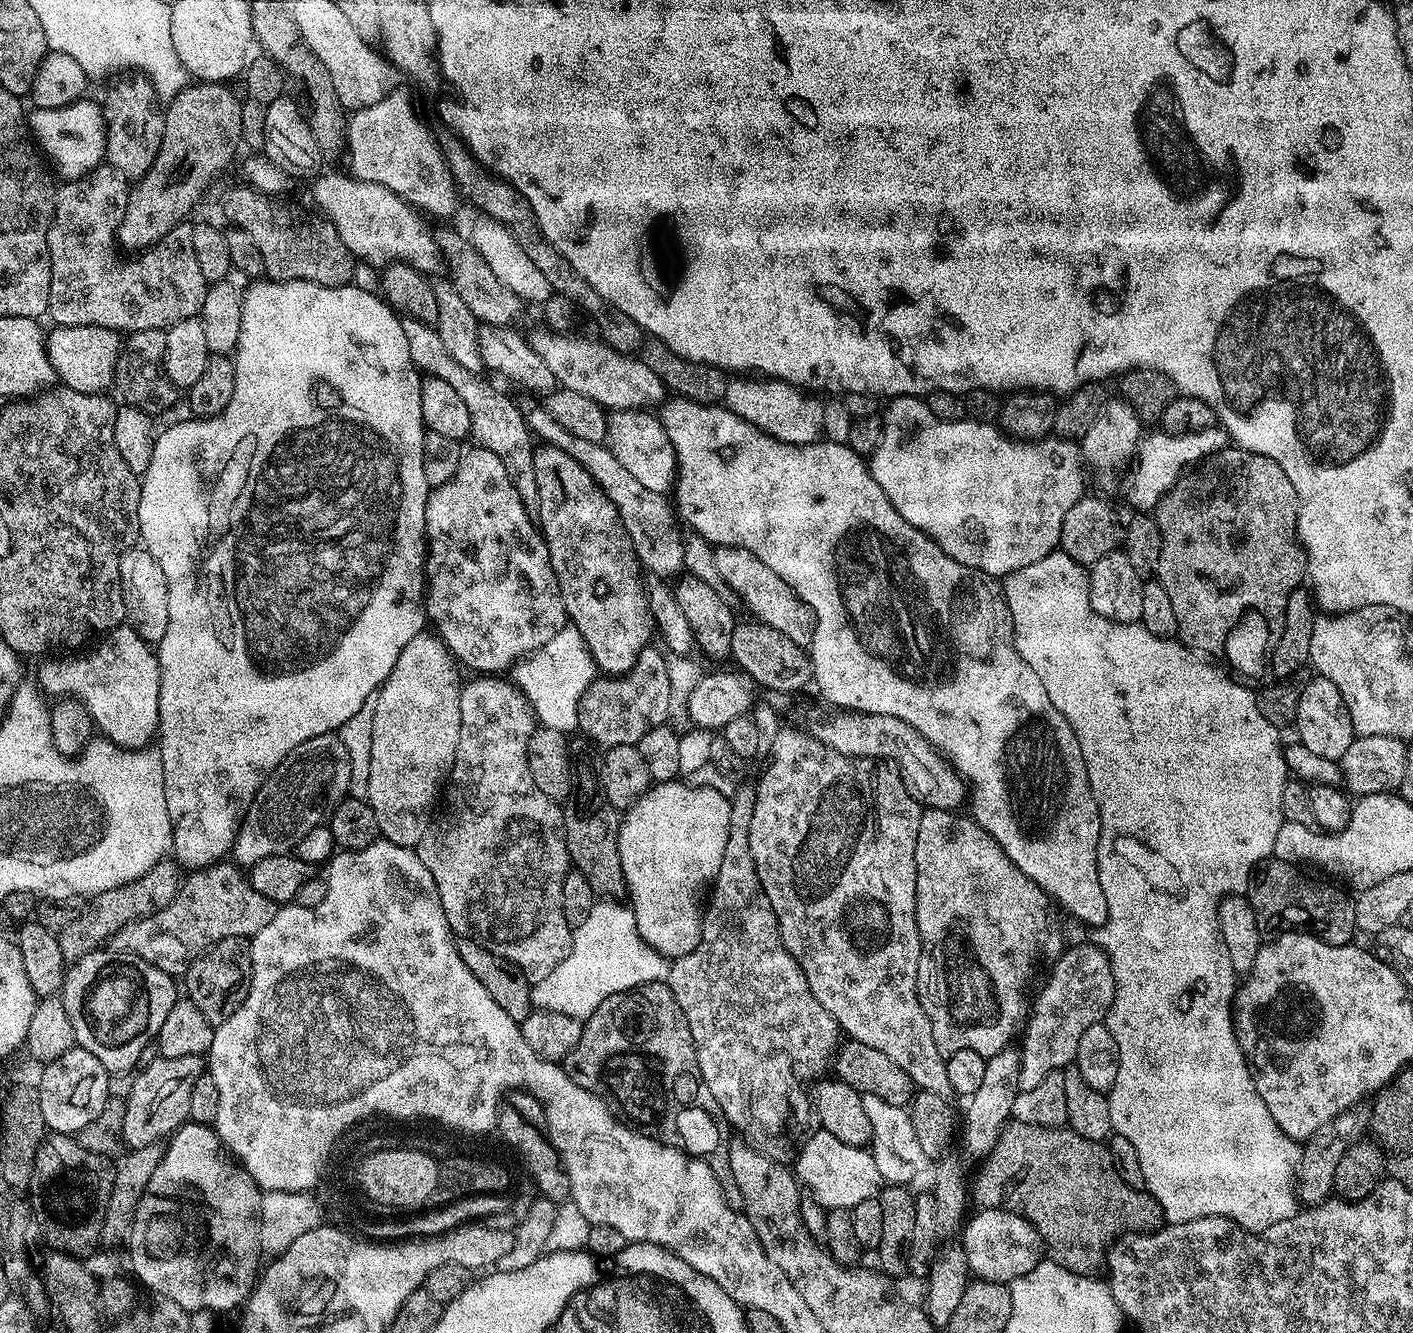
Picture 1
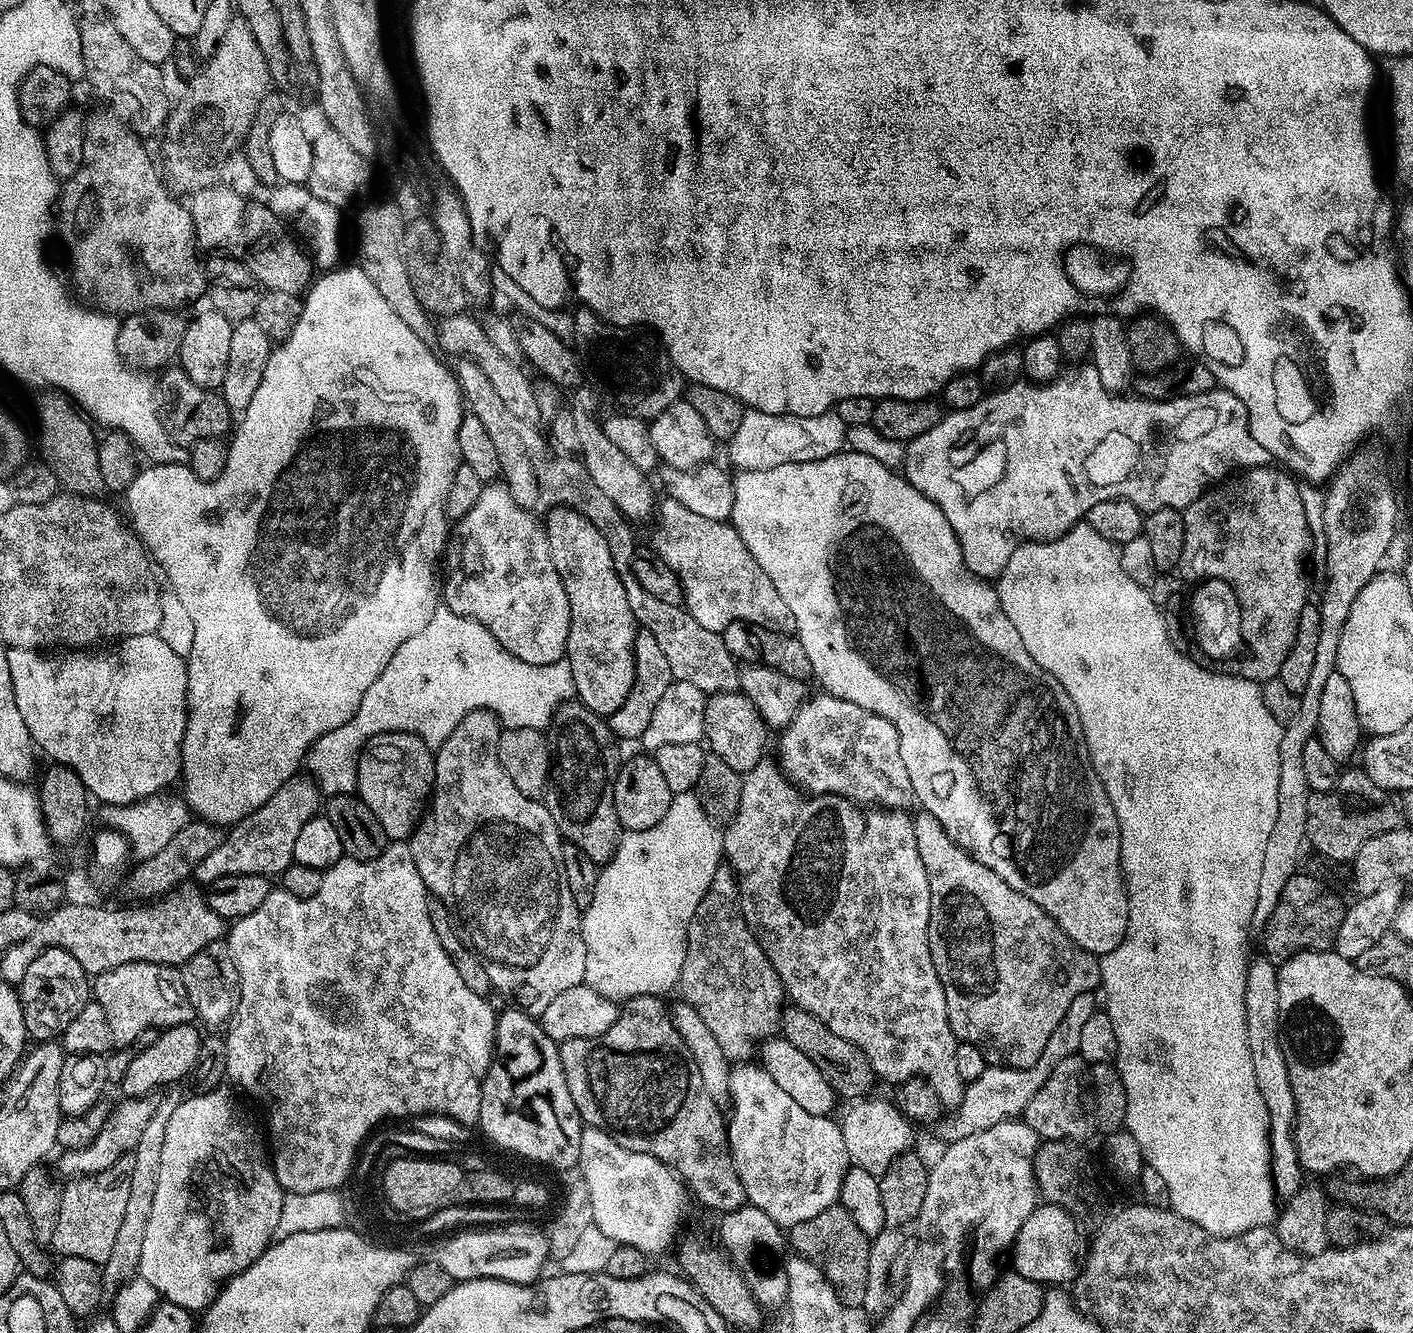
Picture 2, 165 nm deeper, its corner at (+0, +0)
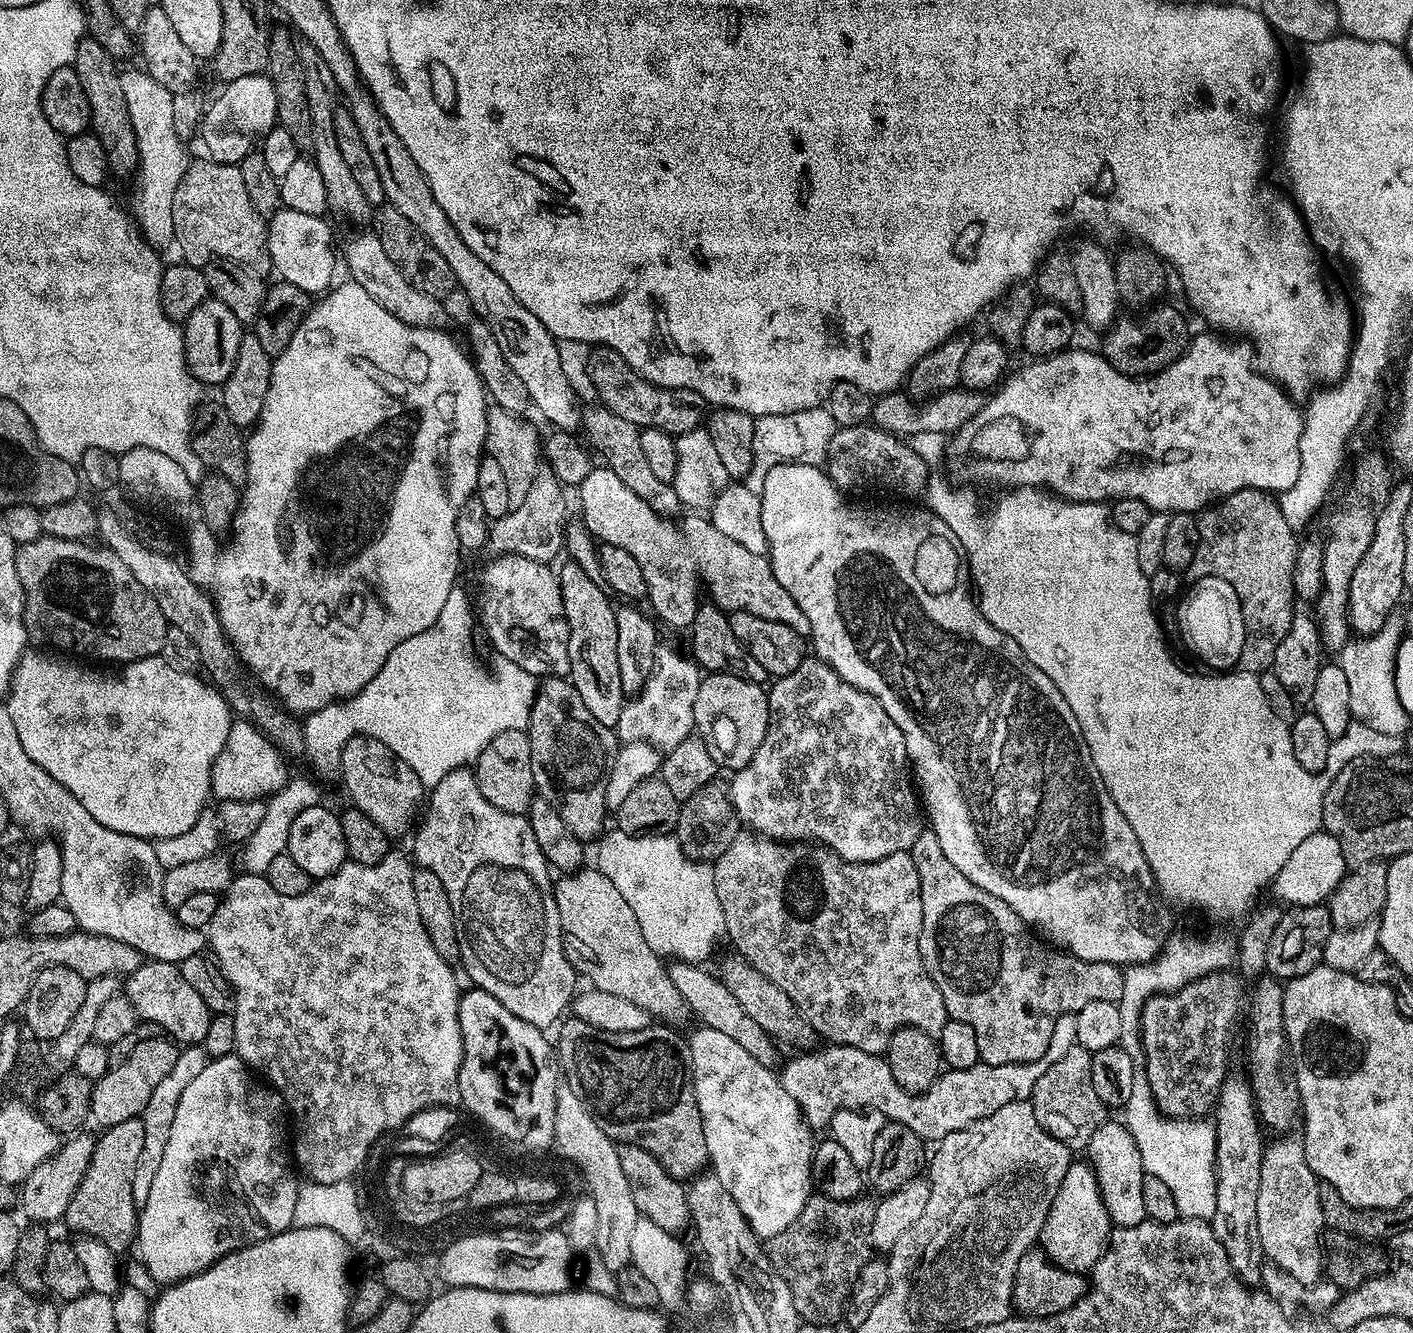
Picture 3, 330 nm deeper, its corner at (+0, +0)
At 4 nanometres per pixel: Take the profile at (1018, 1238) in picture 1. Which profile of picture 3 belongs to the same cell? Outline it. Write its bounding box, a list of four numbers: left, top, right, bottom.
[1039,1162,1112,1274]

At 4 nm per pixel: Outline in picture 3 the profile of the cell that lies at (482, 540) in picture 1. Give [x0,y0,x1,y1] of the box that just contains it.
[478,556,572,678]

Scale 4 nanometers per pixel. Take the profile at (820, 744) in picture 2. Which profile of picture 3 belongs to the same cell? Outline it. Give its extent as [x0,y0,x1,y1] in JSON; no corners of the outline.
[727,658,922,863]

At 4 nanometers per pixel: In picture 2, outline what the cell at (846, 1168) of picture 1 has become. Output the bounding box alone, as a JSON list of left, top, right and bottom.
[726,1062,850,1230]

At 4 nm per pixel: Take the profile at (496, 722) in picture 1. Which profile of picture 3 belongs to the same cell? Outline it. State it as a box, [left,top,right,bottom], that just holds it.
[411,766,578,1030]

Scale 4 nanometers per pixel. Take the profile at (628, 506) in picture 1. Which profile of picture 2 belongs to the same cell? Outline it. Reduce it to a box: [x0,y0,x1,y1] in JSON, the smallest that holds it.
[435,313,540,423]

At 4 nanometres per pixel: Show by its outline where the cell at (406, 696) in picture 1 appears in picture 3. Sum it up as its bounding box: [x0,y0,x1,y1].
[339,734,426,838]

